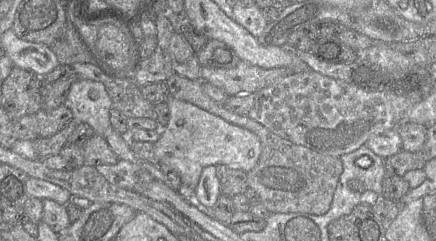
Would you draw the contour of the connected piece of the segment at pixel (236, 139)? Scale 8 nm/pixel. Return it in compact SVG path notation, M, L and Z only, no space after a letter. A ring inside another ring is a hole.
M169 96L170 119L161 130L161 136L154 143L158 166L168 166L176 171L182 184L193 192L199 182L203 168L207 166L228 166L251 171L260 158L261 142L252 131L228 122L196 105Z

